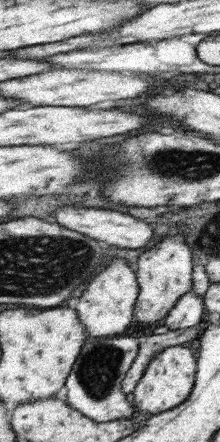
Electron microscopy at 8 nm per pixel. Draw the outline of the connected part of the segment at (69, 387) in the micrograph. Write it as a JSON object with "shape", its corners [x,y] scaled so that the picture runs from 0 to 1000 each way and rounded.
{"shape":[[[595,758],[423,765],[400,760],[364,810],[341,819],[309,864],[291,876],[286,898],[341,928],[423,946],[432,955],[514,955],[550,946],[591,946],[623,925],[577,905],[559,864],[586,835],[623,814],[645,767]]]}

